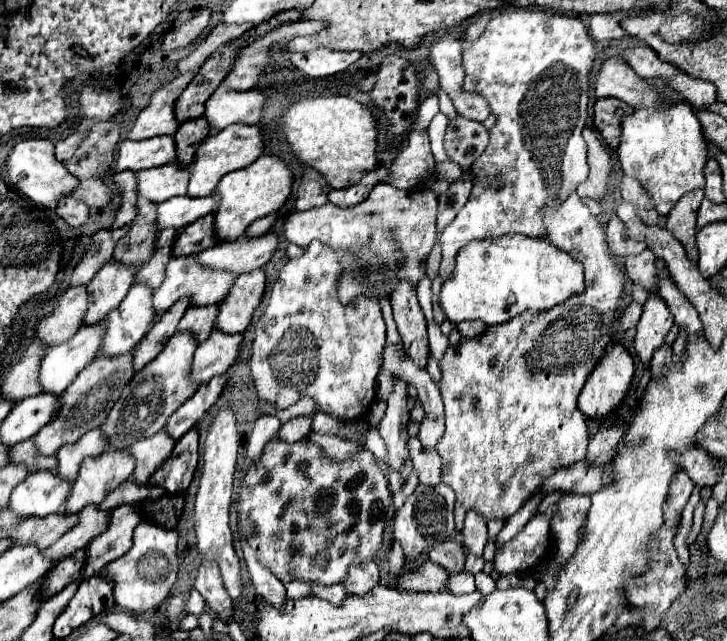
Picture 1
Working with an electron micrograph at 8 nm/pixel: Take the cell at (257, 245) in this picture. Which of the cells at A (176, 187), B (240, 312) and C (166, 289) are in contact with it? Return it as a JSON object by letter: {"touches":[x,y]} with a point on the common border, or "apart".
{"A":"apart","B":{"touches":[250,270]},"C":{"touches":[212,269]}}

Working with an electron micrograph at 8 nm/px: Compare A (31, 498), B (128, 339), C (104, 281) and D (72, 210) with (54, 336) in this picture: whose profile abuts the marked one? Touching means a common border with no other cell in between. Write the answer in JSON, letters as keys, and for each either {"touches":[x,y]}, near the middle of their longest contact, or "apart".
{"A":"apart","B":"apart","C":{"touches":[88,305]},"D":"apart"}

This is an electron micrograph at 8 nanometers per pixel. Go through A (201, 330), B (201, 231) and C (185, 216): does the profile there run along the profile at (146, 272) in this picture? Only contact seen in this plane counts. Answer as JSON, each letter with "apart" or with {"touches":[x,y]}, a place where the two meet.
{"A":"apart","B":{"touches":[172,243]},"C":{"touches":[170,227]}}

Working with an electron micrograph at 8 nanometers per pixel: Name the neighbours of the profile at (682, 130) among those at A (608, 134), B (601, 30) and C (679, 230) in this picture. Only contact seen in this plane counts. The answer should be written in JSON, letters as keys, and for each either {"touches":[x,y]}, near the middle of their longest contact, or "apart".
{"A":{"touches":[621,127]},"B":"apart","C":{"touches":[680,199]}}

